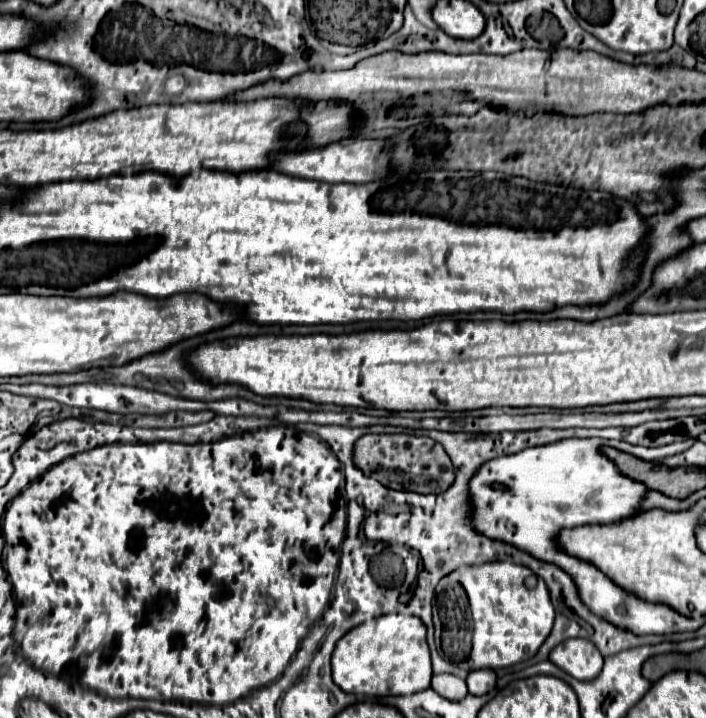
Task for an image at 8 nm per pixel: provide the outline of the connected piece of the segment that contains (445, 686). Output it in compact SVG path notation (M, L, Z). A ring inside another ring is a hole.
M436 674L432 676L432 688L438 690L438 694L442 694L444 698L450 700L462 700L468 690L466 690L466 682L454 674Z

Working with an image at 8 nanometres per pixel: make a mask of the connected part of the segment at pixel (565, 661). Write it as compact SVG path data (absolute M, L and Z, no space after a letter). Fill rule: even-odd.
M570 638L550 652L550 662L578 680L592 680L602 670L602 654L586 638Z

